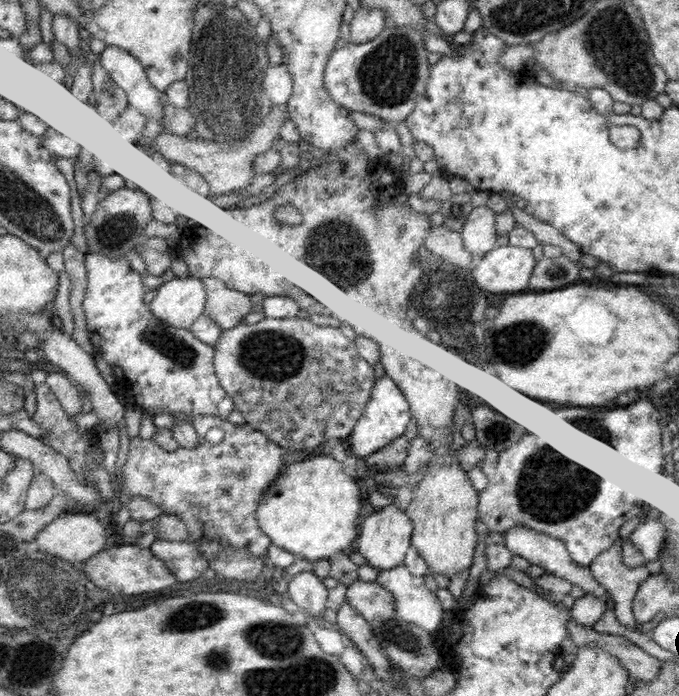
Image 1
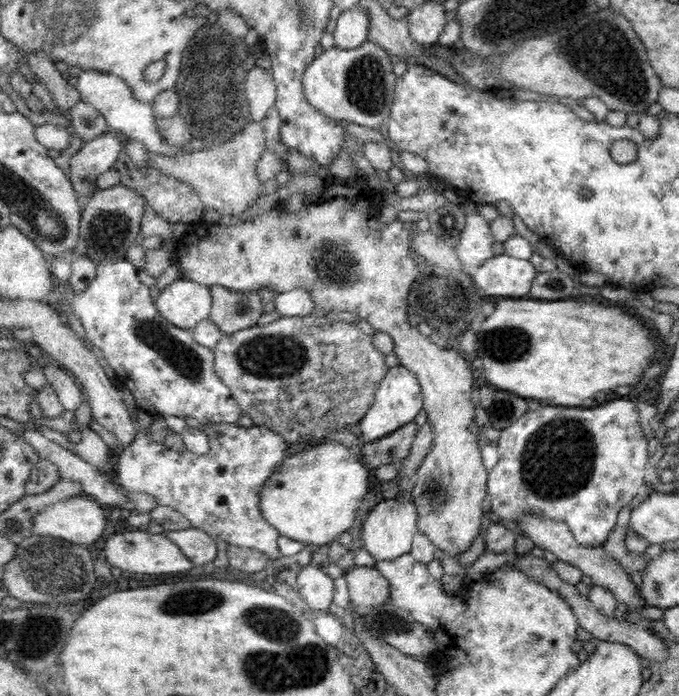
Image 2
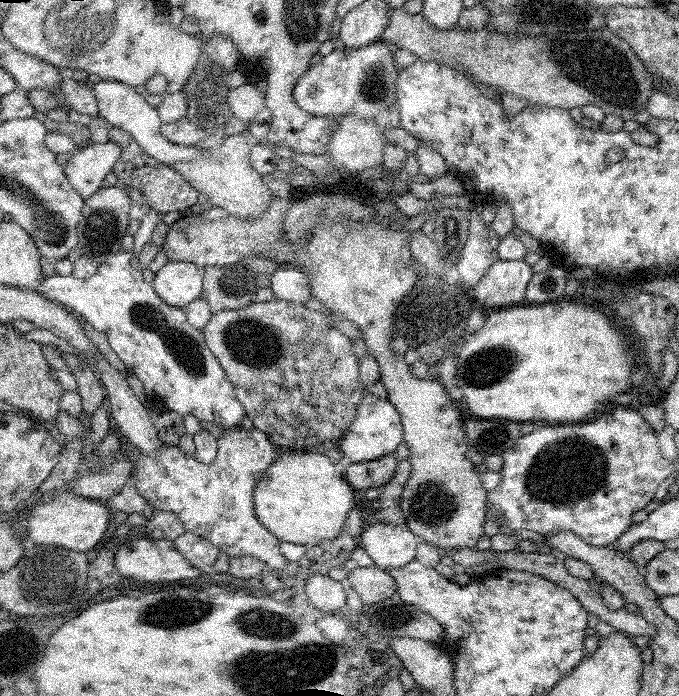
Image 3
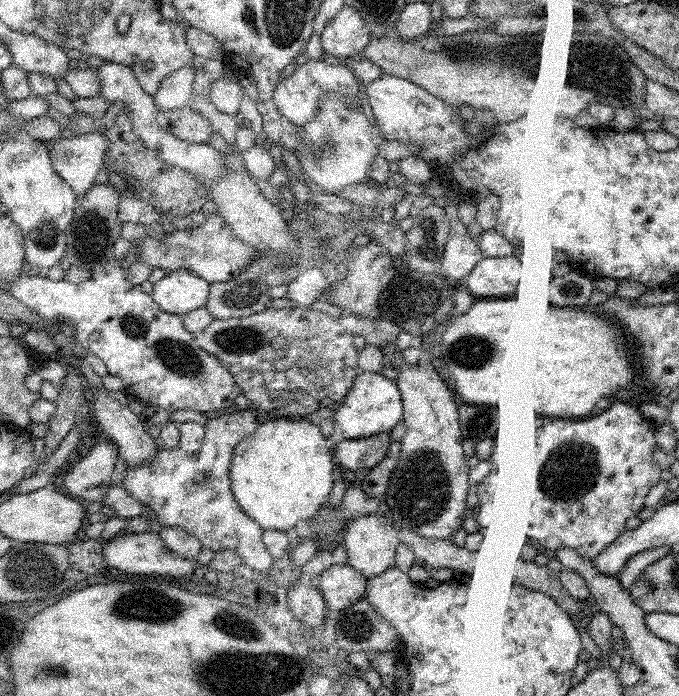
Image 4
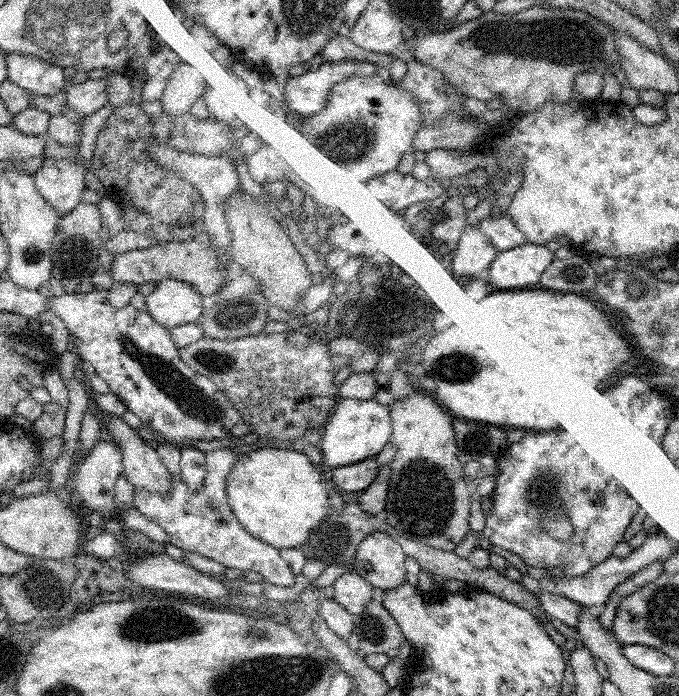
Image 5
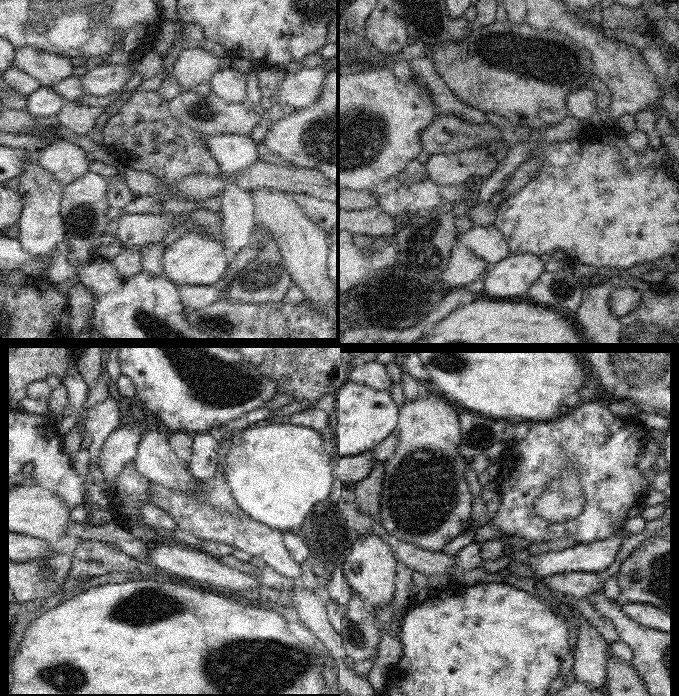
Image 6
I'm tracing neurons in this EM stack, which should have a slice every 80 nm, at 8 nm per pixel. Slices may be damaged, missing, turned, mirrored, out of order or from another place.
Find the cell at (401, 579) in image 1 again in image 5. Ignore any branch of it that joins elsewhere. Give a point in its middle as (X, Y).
(476, 659)

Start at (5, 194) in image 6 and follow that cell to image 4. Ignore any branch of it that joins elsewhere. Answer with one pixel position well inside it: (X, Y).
(3, 247)

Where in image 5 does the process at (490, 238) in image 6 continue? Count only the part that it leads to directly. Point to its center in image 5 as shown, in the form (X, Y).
(501, 232)

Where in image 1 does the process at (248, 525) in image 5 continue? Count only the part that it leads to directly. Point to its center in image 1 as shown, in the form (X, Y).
(310, 510)

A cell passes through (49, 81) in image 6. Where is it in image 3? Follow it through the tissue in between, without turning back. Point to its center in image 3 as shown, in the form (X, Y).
(32, 74)

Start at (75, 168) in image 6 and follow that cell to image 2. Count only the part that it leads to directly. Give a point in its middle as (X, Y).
(96, 157)

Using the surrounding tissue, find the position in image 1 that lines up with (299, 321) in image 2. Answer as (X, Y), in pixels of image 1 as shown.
(292, 321)

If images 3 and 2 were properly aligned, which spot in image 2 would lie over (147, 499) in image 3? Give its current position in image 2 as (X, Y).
(137, 496)

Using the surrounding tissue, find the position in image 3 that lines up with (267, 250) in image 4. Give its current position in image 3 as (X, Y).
(260, 232)

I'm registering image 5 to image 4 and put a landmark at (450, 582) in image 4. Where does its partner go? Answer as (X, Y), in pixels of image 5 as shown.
(460, 593)

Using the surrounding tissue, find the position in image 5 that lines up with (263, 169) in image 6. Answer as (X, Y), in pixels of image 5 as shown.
(246, 196)

